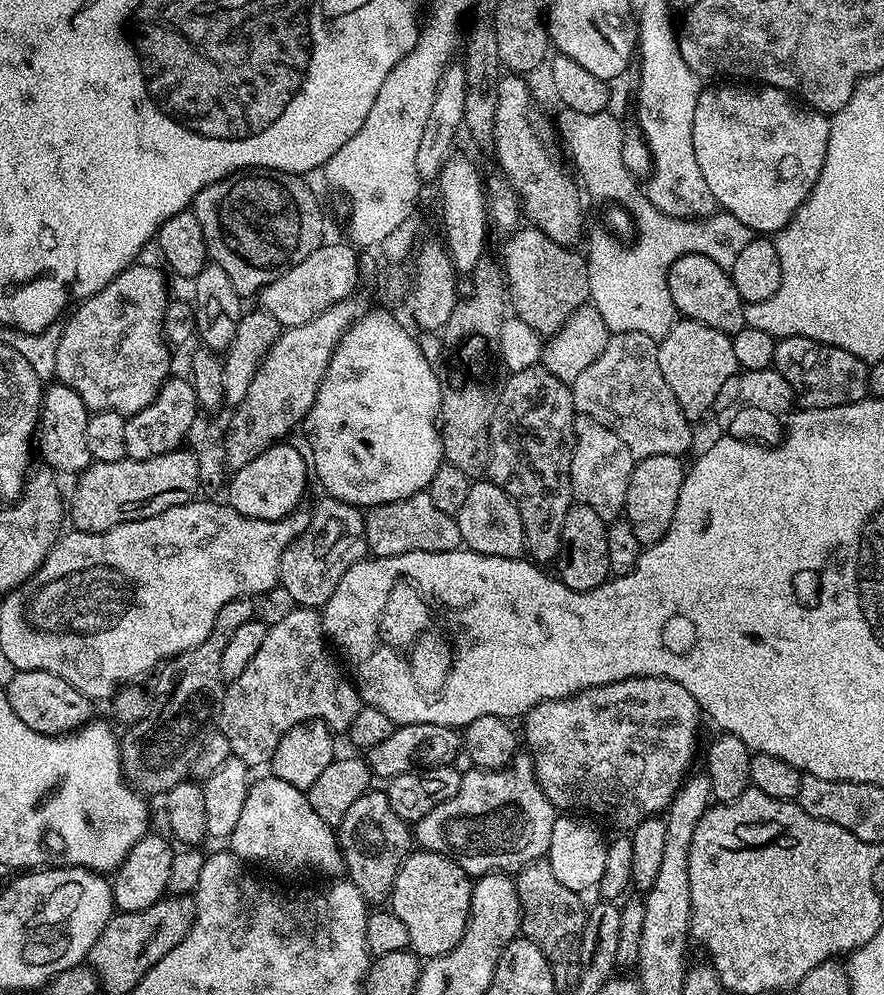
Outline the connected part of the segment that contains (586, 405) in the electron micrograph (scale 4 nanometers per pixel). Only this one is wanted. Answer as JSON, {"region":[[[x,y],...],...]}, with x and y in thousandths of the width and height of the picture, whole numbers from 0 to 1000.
{"region":[[[693,334],[689,337],[681,356],[645,388],[647,398],[652,401],[653,415],[672,420],[672,424],[681,424],[686,432],[695,432],[695,436],[708,444],[708,452],[713,452],[719,462],[735,460],[740,456],[773,459],[774,453],[783,446],[784,427],[776,420],[767,400],[762,400],[762,392],[758,392],[753,380],[749,380],[749,368],[744,368],[745,351],[745,345],[735,340],[735,336]]]}

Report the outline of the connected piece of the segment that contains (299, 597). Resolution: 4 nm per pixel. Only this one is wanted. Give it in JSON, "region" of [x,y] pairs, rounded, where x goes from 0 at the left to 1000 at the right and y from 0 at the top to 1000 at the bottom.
{"region":[[[363,497],[363,503],[351,511],[353,520],[346,533],[331,541],[319,557],[316,590],[331,603],[331,608],[344,613],[365,612],[378,597],[387,577],[406,563],[417,558],[412,532],[412,515],[400,507],[393,507],[377,498]]]}

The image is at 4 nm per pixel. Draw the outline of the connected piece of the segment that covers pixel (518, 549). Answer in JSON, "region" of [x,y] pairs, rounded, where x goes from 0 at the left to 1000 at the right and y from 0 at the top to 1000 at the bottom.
{"region":[[[543,480],[534,485],[532,496],[527,496],[527,506],[523,508],[523,513],[516,515],[515,521],[526,552],[555,559],[567,559],[568,561],[588,561],[594,558],[595,533],[590,533],[590,517],[586,517],[586,509],[581,509],[577,499],[555,482]]]}

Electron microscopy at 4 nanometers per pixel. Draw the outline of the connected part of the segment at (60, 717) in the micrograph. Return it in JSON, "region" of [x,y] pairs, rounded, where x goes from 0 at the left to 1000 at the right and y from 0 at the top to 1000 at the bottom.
{"region":[[[18,673],[12,677],[15,678],[14,684],[7,688],[9,705],[16,718],[20,718],[20,722],[25,722],[25,726],[29,726],[34,734],[43,734],[53,740],[76,740],[86,733],[94,732],[105,723],[105,705],[84,689],[79,689],[79,685],[55,675],[43,673],[33,675]]]}

